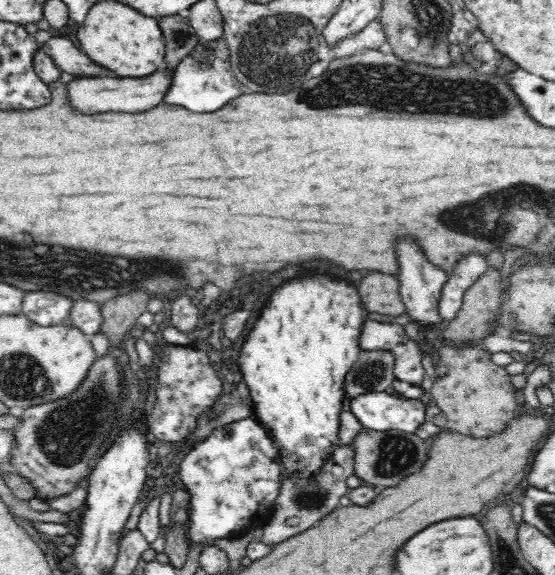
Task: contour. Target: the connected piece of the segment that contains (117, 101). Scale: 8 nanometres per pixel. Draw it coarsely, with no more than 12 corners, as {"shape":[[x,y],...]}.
{"shape":[[173,75],[76,77],[64,83],[80,113],[157,107]]}

